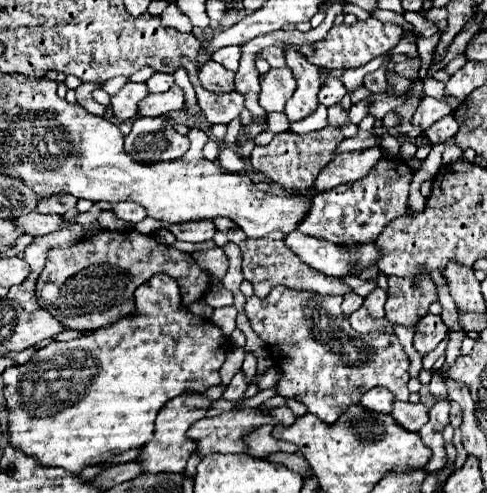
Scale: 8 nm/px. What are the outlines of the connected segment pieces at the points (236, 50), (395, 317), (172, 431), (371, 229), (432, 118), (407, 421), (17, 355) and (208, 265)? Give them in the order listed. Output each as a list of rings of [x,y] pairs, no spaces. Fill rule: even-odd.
[[[226,46],[226,48],[218,50],[218,52],[214,52],[212,60],[222,64],[224,68],[236,72],[238,70],[238,62],[240,62],[240,46]]]
[[[424,274],[420,280],[394,278],[388,276],[388,302],[386,302],[386,318],[392,324],[400,324],[412,328],[420,318],[428,314],[428,306],[438,300],[436,284]]]
[[[184,392],[176,398],[172,398],[158,414],[156,418],[156,430],[154,430],[154,440],[148,442],[142,450],[142,454],[138,456],[138,462],[142,464],[144,472],[184,472],[184,466],[190,458],[190,454],[194,452],[194,442],[190,442],[190,438],[186,438],[186,430],[200,418],[204,418],[204,414],[210,410],[214,402],[206,396],[206,394],[192,394],[192,392]]]
[[[380,158],[378,164],[368,172],[368,176],[352,184],[342,184],[328,192],[314,194],[310,212],[306,212],[306,218],[298,224],[298,230],[308,236],[322,238],[334,244],[352,246],[360,242],[374,242],[388,222],[410,214],[408,206],[410,182],[412,182],[412,170],[408,164],[398,160],[398,172],[396,172],[394,158]]]
[[[424,96],[418,104],[418,110],[414,112],[412,122],[414,122],[414,126],[422,126],[422,130],[426,130],[428,126],[432,126],[434,122],[438,122],[440,118],[444,118],[448,114],[452,114],[452,108],[446,102]]]
[[[394,402],[392,416],[406,430],[418,432],[424,426],[426,418],[428,418],[428,406],[424,406],[422,402],[418,402],[418,404],[412,404],[412,402]]]
[[[26,348],[26,350],[22,350],[22,352],[14,352],[14,354],[4,354],[4,358],[10,358],[10,360],[14,360],[14,364],[16,366],[22,366],[22,364],[26,364],[30,358],[32,358],[32,354],[34,352],[38,352],[38,348]]]
[[[216,246],[216,248],[206,250],[206,252],[194,252],[192,256],[198,262],[198,266],[202,266],[202,270],[208,270],[210,274],[214,274],[220,280],[224,278],[226,270],[228,270],[228,258],[222,252],[222,248]]]

